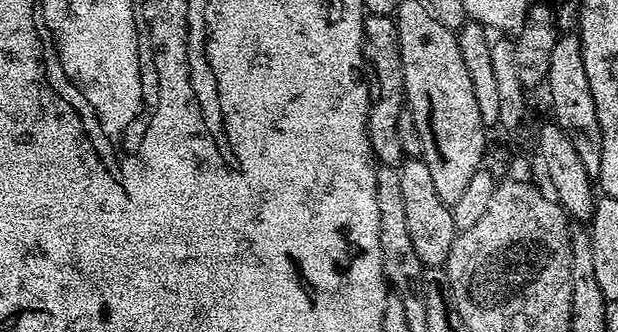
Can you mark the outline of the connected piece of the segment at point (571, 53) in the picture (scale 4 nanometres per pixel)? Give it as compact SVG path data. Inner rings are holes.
M560 33L553 44L546 88L551 93L554 122L567 131L569 140L573 140L573 148L577 148L577 156L581 156L581 164L585 164L585 172L589 172L592 180L598 179L601 172L601 128L597 124L597 104L593 104L593 92L589 92L589 76L585 76L583 45L579 43L578 33Z

